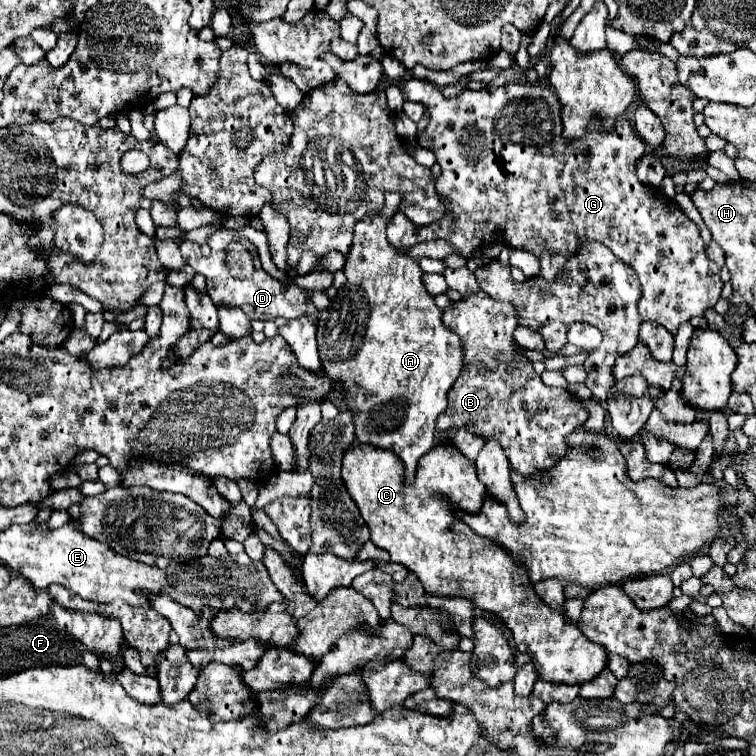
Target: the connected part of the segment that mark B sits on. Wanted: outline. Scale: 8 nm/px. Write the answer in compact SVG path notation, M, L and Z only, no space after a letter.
M477 291L471 297L451 303L443 313L443 323L459 335L465 347L465 365L459 379L449 391L449 405L445 413L439 415L437 429L441 433L453 433L465 427L467 431L481 435L483 439L499 439L511 467L515 467L515 471L519 471L521 475L533 475L535 471L553 467L553 463L563 457L563 451L567 451L565 437L587 421L587 411L567 389L547 387L533 371L533 363L513 349L513 331L517 327L515 309L511 309L509 303L495 301L483 291Z

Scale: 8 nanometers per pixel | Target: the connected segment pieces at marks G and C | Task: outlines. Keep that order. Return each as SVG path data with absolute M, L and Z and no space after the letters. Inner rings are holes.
M411 77L403 83L403 93L409 101L423 101L431 113L427 129L417 133L417 143L433 151L441 165L435 189L439 197L447 199L443 217L449 221L449 215L453 215L455 221L443 225L443 219L439 219L437 223L419 227L398 212L387 223L387 239L391 245L409 249L424 241L445 239L453 247L453 253L471 259L477 249L505 241L513 249L529 251L539 259L539 277L555 279L579 243L599 241L637 271L643 291L639 299L639 315L643 321L657 321L673 335L683 321L689 321L693 315L703 315L721 297L723 281L719 267L707 259L697 225L661 189L637 179L635 165L645 155L645 143L637 137L625 113L615 119L617 125L613 131L603 131L601 121L593 119L591 135L573 141L563 137L561 103L555 91L545 85L509 83L493 91L463 89L455 97L443 97L441 89L431 81Z
M451 439L419 459L415 483L405 483L403 461L393 451L369 445L349 447L343 453L341 475L371 531L371 541L389 551L393 563L405 565L429 595L467 597L479 609L497 615L511 631L515 647L531 653L541 679L583 685L605 669L607 649L589 641L563 611L551 609L537 597L527 567L515 563L499 543L477 535L451 515L449 503L475 513L485 499L485 485L477 479L475 465L453 447ZM439 495L447 495L447 499L439 499Z

